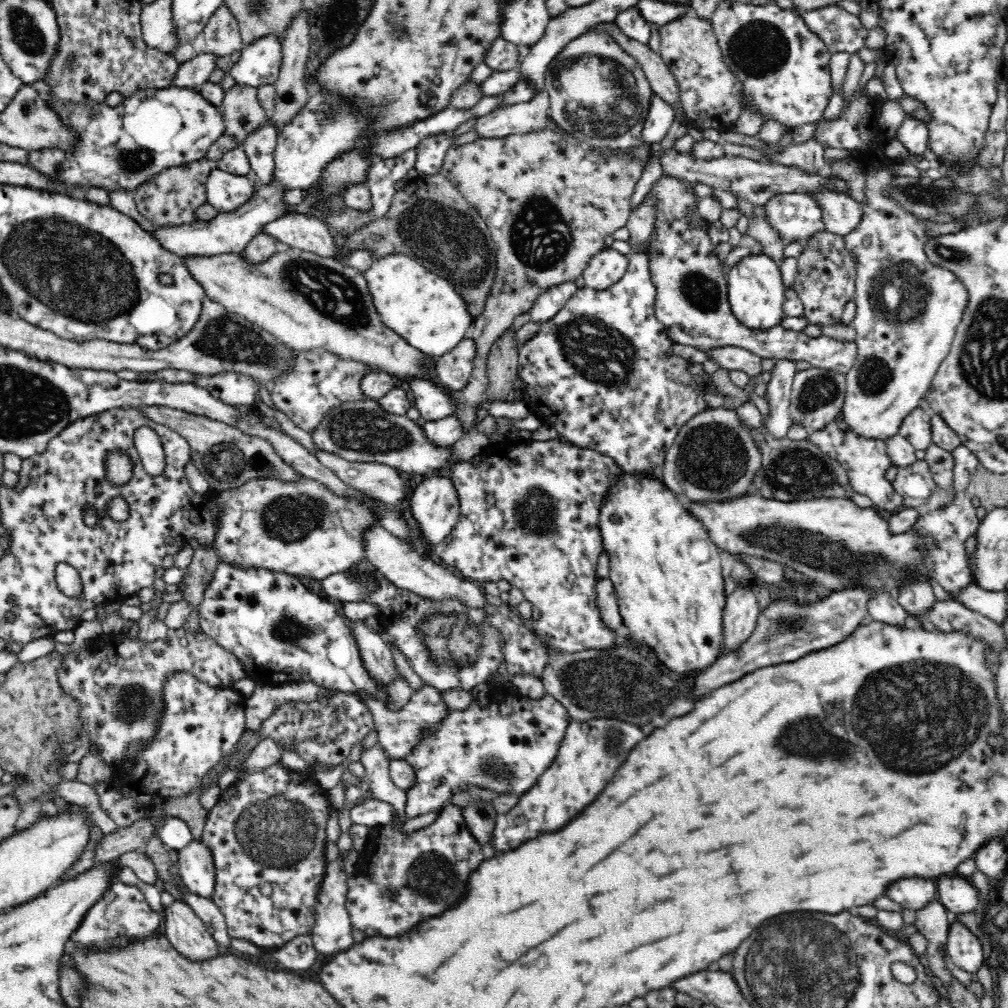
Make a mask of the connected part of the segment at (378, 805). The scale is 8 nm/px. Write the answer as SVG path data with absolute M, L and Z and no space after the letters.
M365 798L364 802L350 809L353 824L368 825L373 828L391 824L397 816L394 805L376 798Z

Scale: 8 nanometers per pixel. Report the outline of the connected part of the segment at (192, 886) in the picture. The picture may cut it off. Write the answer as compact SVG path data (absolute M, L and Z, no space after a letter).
M198 840L174 853L181 878L191 894L211 899L215 892L215 867L209 850Z

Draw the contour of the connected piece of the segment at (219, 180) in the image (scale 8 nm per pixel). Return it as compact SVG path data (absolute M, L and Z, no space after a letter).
M221 167L210 171L206 189L208 203L220 212L239 209L252 198L254 192L252 182L246 176L232 174Z

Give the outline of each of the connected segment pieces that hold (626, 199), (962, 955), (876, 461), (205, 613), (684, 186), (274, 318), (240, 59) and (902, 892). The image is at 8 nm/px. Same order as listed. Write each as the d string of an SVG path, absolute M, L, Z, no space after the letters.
M540 130L540 132L530 132L530 134L510 134L504 138L486 138L480 137L476 142L468 144L462 144L451 148L446 156L444 164L440 169L440 174L445 176L449 182L461 193L461 195L480 213L480 216L484 218L488 225L491 238L493 239L495 249L495 259L497 262L496 276L488 295L484 310L475 318L474 324L470 335L474 341L476 341L476 347L478 347L478 358L475 360L474 372L470 376L470 383L468 388L460 393L452 393L451 396L461 402L461 410L454 416L456 416L466 428L466 432L470 432L470 429L475 426L477 409L481 408L481 405L487 400L487 386L488 379L486 378L486 363L488 351L492 346L492 343L514 322L514 318L523 312L529 311L536 302L537 298L545 291L562 284L563 282L570 282L576 280L578 276L582 276L587 269L588 262L596 254L600 254L602 250L608 248L604 243L604 238L608 235L612 235L615 230L622 228L630 218L631 208L629 207L630 199L632 198L636 184L641 177L643 164L648 160L648 152L651 150L651 146L641 145L632 147L632 154L630 156L608 156L603 158L597 154L595 149L586 149L585 145L576 139L569 133L561 132L561 130Z
M951 919L947 934L950 960L962 970L977 972L988 957L989 948L958 920Z
M840 415L832 422L828 422L824 428L808 434L808 440L822 453L839 463L847 474L851 489L858 494L868 496L874 508L888 510L888 512L904 508L904 497L894 489L890 480L886 480L886 470L892 466L892 462L884 439L870 438L856 433Z
M223 561L218 562L216 578L208 584L202 602L198 604L201 629L218 646L229 650L239 658L247 677L258 685L280 685L290 682L314 681L318 685L355 694L366 691L385 702L385 690L377 688L364 670L359 648L351 626L336 604L315 594L298 578L269 570L236 569Z
M662 175L652 184L646 198L652 202L655 215L653 218L653 233L650 238L650 248L645 251L648 257L648 272L650 280L656 289L653 311L661 325L665 326L669 337L678 344L693 346L704 350L714 347L738 347L760 358L775 360L804 360L812 367L832 369L847 373L855 365L858 358L856 341L840 342L836 337L820 335L816 338L806 336L803 331L789 330L782 325L774 325L767 329L750 328L736 317L730 301L728 301L728 281L724 274L724 266L716 254L716 245L712 244L707 226L694 228L692 220L700 218L698 210L698 194L694 183L688 183L681 178Z
M286 247L279 248L270 260L258 266L249 265L241 253L186 256L184 262L192 276L203 286L205 295L222 304L228 311L238 313L262 326L296 351L330 353L342 361L359 362L369 369L383 370L395 377L420 377L437 367L437 357L414 348L382 322L364 272L345 265L339 259L324 258L298 247Z
M272 35L260 38L253 44L243 46L243 50L232 59L228 73L234 78L235 84L254 88L268 84L274 85L279 73L281 54L282 44L278 43L278 39Z
M910 878L904 882L896 882L896 886L888 890L888 896L892 898L892 901L899 903L902 908L916 912L927 908L929 903L939 901L937 882L922 880L922 878Z

